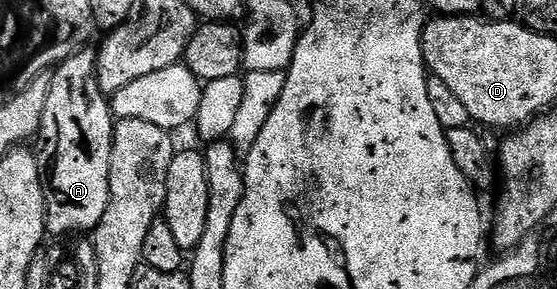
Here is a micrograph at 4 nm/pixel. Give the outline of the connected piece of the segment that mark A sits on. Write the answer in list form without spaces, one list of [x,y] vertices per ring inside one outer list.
[[[78,49],[59,63],[56,70],[49,76],[50,88],[48,89],[48,101],[44,105],[44,121],[39,129],[36,139],[42,142],[42,148],[37,148],[38,170],[42,172],[42,188],[44,189],[44,205],[46,206],[46,230],[53,235],[78,235],[81,231],[93,232],[100,225],[104,217],[104,209],[110,204],[110,162],[112,161],[112,141],[114,140],[115,117],[110,111],[110,99],[107,92],[100,89],[98,84],[98,57],[93,50]]]

